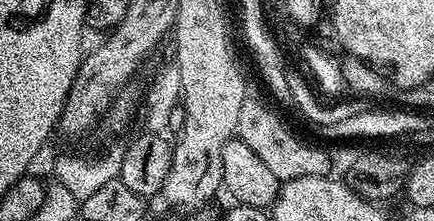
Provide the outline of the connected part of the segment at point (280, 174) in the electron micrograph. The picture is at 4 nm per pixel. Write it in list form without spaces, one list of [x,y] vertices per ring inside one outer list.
[[[246,99],[240,108],[239,121],[236,136],[243,143],[251,147],[260,159],[263,159],[268,170],[278,177],[281,183],[291,179],[303,179],[304,177],[327,177],[330,176],[329,157],[317,145],[308,145],[300,141],[287,126],[281,122],[277,113],[272,113],[261,101]]]

